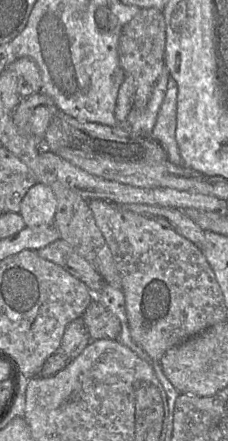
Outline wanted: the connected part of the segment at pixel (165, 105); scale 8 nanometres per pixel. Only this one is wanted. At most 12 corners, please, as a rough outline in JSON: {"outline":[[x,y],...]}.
{"outline":[[170,77],[151,137],[181,165],[177,83]]}

